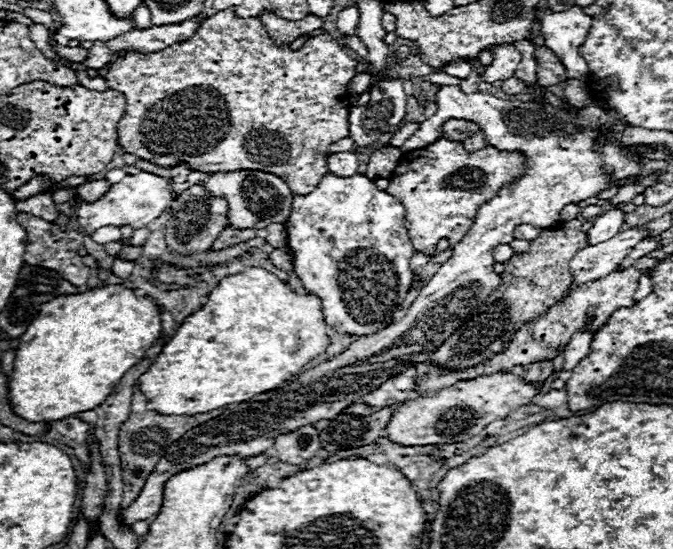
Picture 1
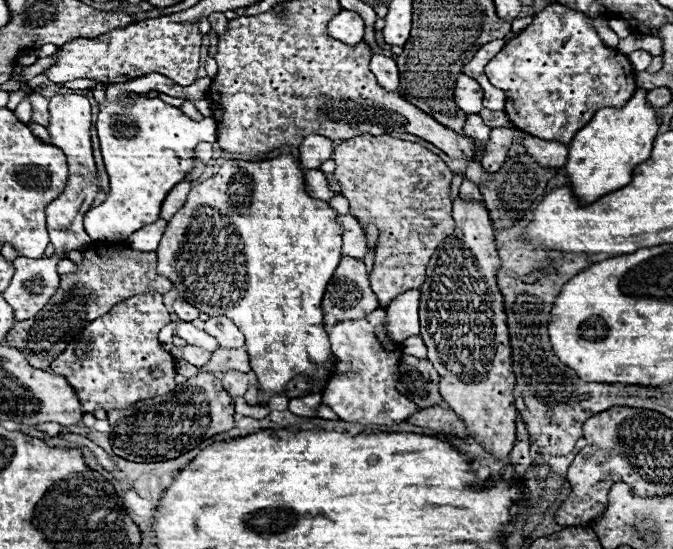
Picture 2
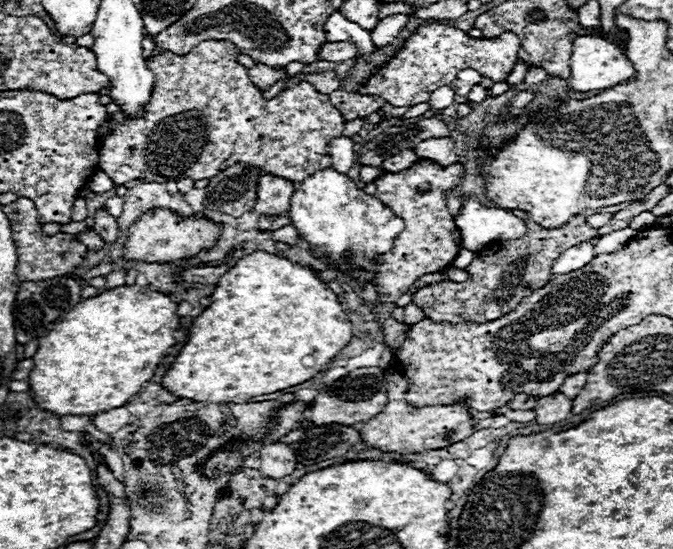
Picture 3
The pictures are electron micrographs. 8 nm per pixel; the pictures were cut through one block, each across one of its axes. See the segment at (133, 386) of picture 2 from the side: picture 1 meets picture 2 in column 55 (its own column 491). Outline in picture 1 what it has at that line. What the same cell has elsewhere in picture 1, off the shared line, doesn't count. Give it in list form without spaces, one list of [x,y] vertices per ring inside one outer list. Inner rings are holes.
[[[626,268],[626,270],[616,270],[610,276],[602,278],[602,280],[594,280],[582,288],[578,288],[576,292],[568,294],[564,300],[560,300],[560,304],[556,304],[554,308],[550,308],[546,314],[542,314],[538,320],[534,320],[532,324],[526,324],[516,336],[514,340],[506,346],[504,352],[500,352],[498,356],[494,356],[492,360],[478,364],[474,368],[462,370],[462,372],[448,372],[448,374],[440,374],[436,366],[432,364],[418,364],[416,372],[418,372],[418,384],[416,384],[416,392],[432,392],[432,390],[440,390],[444,386],[450,386],[458,380],[472,380],[484,374],[494,374],[500,370],[512,370],[514,366],[528,366],[536,360],[542,358],[554,358],[558,346],[568,344],[570,336],[574,330],[584,328],[584,326],[592,326],[592,330],[600,330],[602,324],[606,324],[606,320],[610,318],[610,314],[622,306],[632,306],[634,302],[634,292],[636,292],[636,284],[640,278],[640,270],[636,268]]]

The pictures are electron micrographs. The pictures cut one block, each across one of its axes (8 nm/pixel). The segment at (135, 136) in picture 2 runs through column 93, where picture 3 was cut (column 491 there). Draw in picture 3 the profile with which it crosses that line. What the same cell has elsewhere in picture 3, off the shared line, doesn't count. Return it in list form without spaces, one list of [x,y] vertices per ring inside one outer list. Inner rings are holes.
[[[476,198],[462,204],[456,226],[462,236],[462,248],[472,252],[490,240],[514,240],[526,234],[526,222],[522,218],[502,208],[482,206]]]

